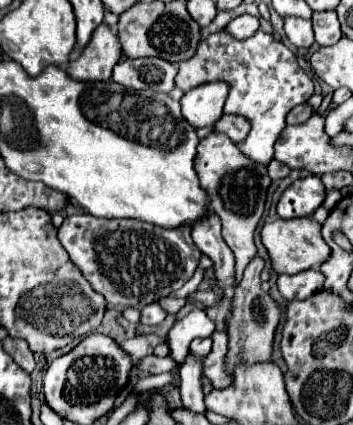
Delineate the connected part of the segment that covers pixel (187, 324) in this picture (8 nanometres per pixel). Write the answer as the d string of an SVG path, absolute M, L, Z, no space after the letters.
M194 309L184 319L176 321L168 331L168 345L172 357L178 363L184 363L186 349L196 337L210 337L214 333L214 321L206 315L204 309Z

